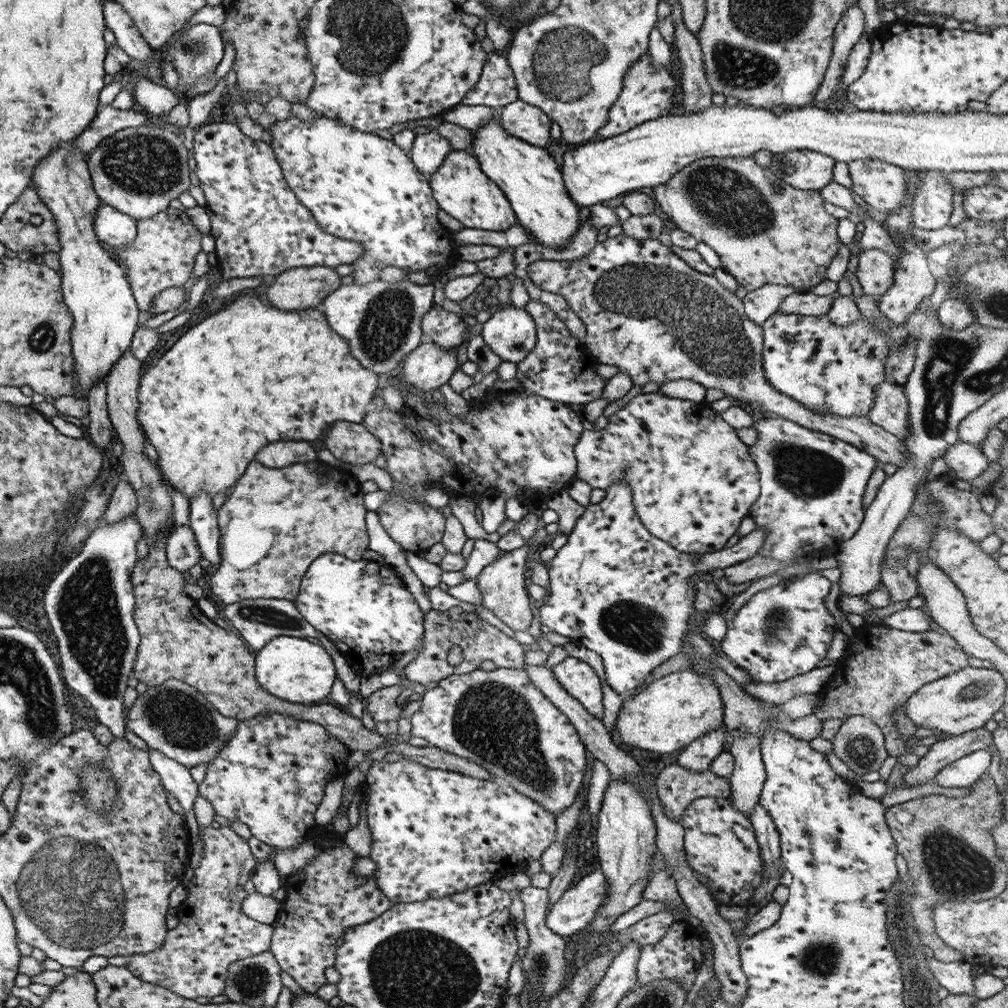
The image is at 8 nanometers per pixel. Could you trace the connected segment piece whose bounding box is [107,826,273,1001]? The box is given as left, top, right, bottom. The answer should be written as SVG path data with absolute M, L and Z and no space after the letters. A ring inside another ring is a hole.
M205 827L200 833L203 845L201 860L193 871L193 876L185 883L188 892L186 900L178 915L176 927L167 930L163 944L151 952L137 955L123 955L107 958L111 966L126 968L139 980L173 991L185 999L206 1001L208 998L222 994L227 967L236 960L247 959L269 950L273 927L247 918L241 912L241 901L245 898L243 884L251 878L255 868L255 860L246 839L237 836L229 827Z

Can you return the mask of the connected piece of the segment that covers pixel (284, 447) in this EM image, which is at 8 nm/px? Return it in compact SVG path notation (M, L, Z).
M277 441L261 447L254 460L269 468L283 468L315 461L317 456L309 441Z

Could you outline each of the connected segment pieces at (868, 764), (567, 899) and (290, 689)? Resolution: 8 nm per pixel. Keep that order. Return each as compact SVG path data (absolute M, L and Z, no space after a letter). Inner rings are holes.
M849 716L832 740L833 754L855 774L877 772L888 756L881 730L863 716Z
M601 869L583 875L551 905L545 926L557 936L578 938L604 903L606 892L608 884Z
M276 636L269 640L259 651L254 654L254 675L260 687L267 690L269 694L277 696L281 700L299 704L316 704L323 700L329 690L333 680L337 678L334 666L329 654L316 642L311 644L307 639L295 638L293 636Z

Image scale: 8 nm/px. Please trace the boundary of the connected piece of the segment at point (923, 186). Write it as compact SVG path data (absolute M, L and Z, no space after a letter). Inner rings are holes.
M935 171L917 172L919 185L910 202L912 226L921 230L937 230L947 225L951 216L951 189L945 174Z

